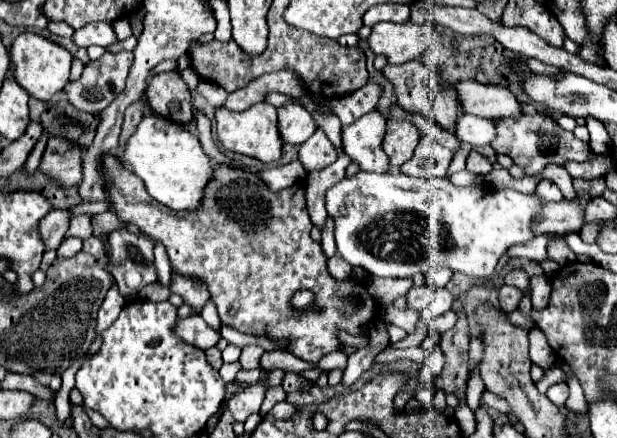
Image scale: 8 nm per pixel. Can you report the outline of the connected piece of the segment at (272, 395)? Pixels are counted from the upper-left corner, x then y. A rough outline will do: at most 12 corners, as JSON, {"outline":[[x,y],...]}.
{"outline":[[282,386],[270,388],[262,402],[260,416],[266,416],[276,402],[286,400]]}

